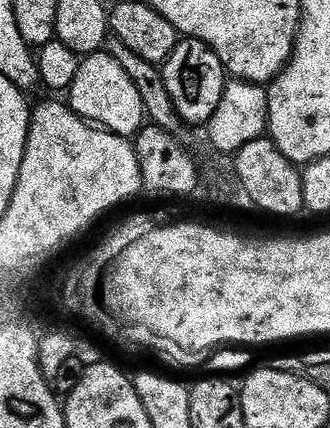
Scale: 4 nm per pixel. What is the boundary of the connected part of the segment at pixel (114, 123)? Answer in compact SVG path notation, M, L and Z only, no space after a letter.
M104 50L81 59L78 74L74 74L74 82L68 87L66 100L81 120L99 126L105 132L113 132L115 136L135 137L146 124L144 103L142 94L138 94L138 86L134 86L126 70L122 70L122 66L118 66L118 62L114 62L114 58Z

